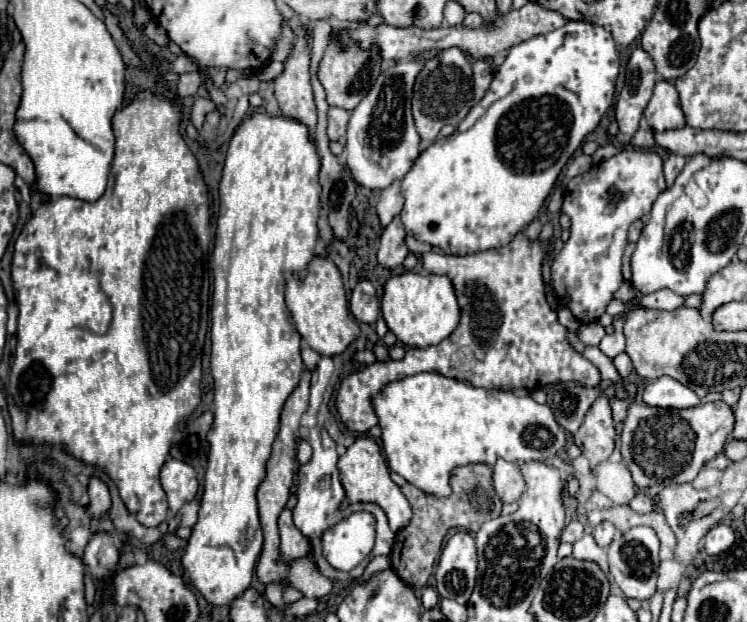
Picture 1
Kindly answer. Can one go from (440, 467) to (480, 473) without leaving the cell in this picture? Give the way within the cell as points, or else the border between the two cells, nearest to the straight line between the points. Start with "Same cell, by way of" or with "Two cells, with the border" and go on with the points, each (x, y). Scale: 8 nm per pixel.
Two cells, with the border (438, 498), (447, 498), (451, 495), (452, 489), (449, 485), (449, 479), (451, 471), (455, 467), (473, 463), (485, 463), (485, 465), (492, 466)

